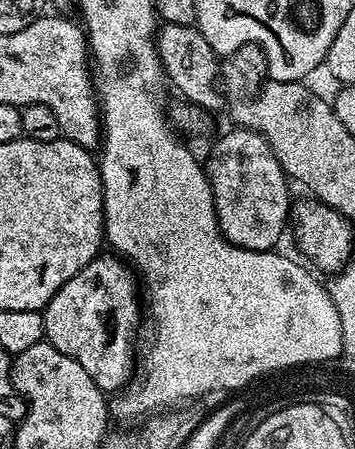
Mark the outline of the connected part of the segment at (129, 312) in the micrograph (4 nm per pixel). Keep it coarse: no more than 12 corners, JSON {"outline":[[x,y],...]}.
{"outline":[[98,253],[43,313],[112,392],[133,374],[137,286]]}

